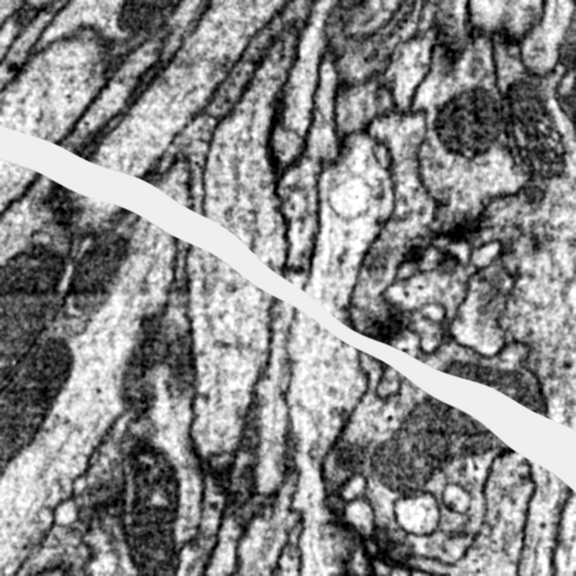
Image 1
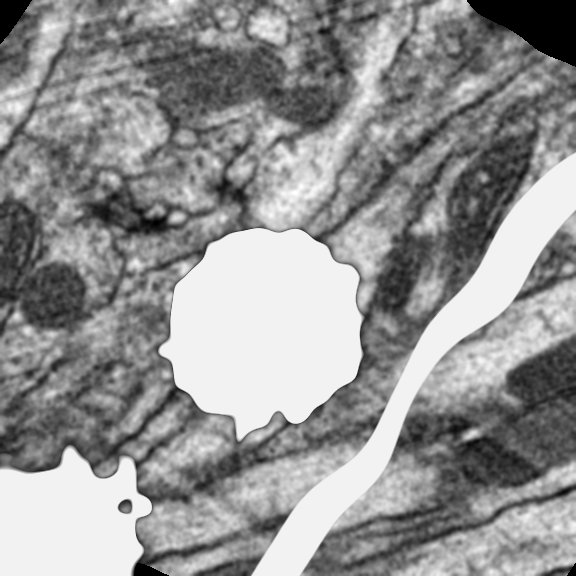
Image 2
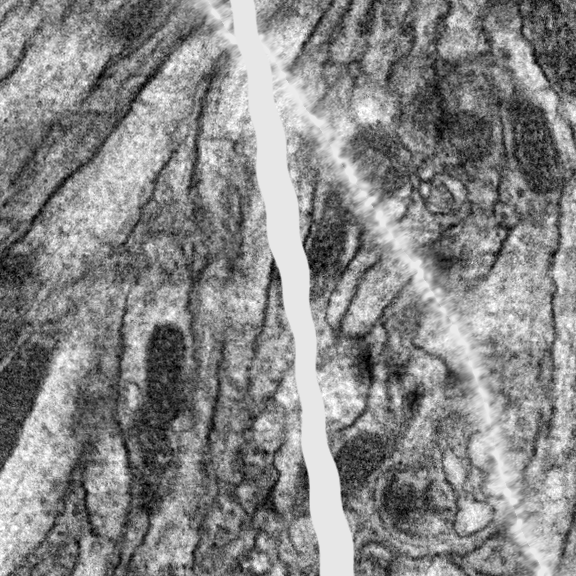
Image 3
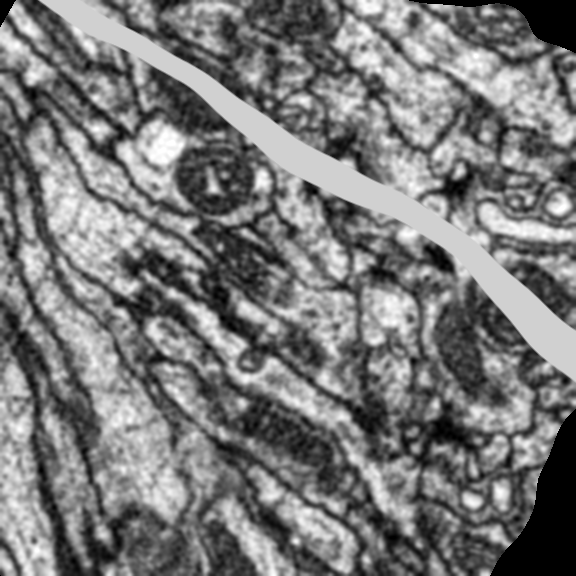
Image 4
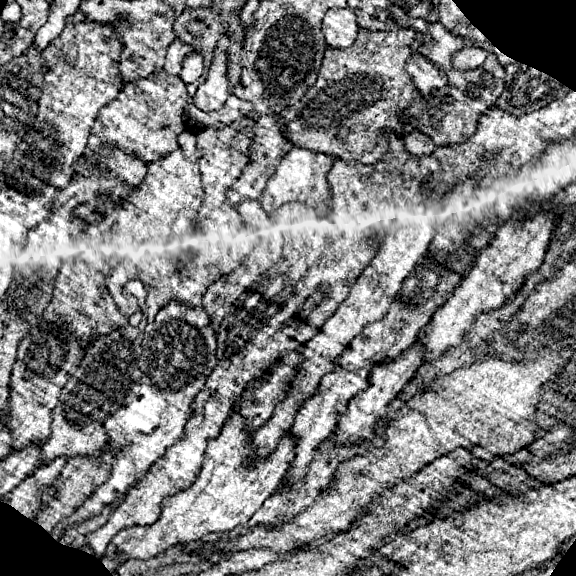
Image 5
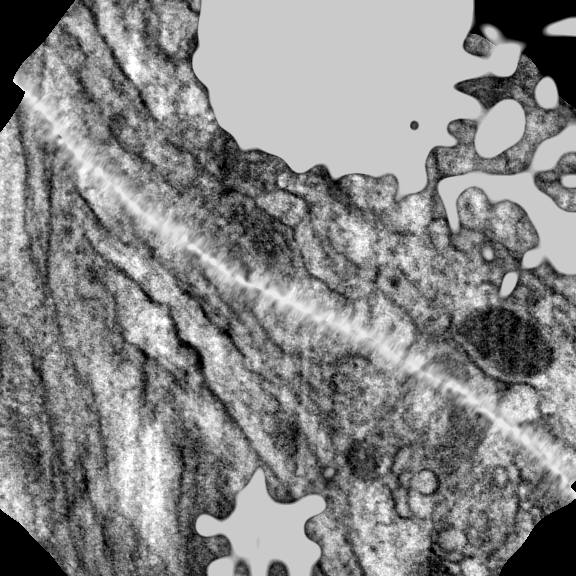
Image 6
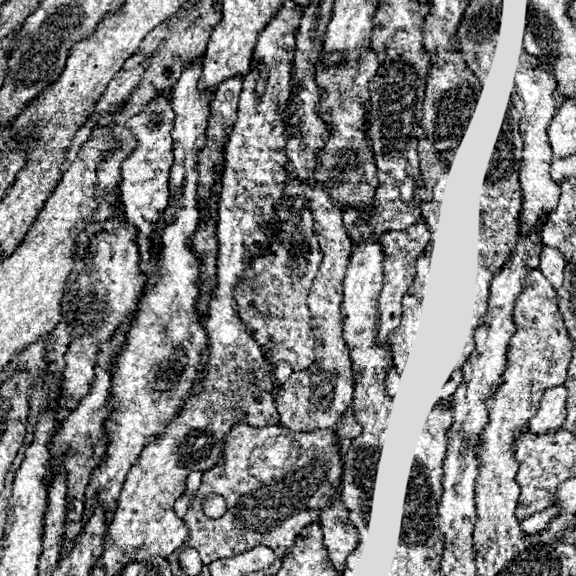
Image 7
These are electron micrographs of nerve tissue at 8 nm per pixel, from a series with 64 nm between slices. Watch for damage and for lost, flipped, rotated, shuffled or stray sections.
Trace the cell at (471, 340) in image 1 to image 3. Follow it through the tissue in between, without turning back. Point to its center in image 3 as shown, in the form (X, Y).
(512, 305)

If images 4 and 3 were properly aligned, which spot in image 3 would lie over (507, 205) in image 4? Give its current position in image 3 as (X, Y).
(470, 439)

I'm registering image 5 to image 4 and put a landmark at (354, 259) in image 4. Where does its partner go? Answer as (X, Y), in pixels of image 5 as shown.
(243, 223)

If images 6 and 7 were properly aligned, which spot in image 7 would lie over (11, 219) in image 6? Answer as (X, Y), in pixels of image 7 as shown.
(141, 23)

